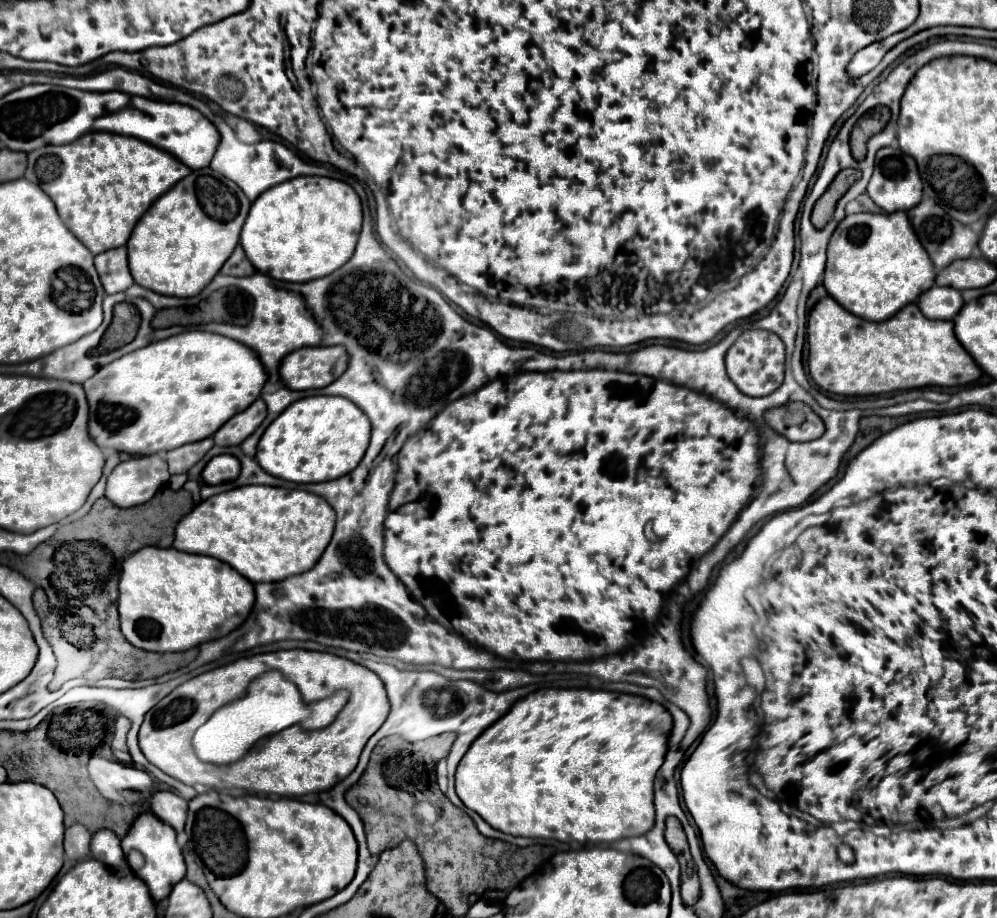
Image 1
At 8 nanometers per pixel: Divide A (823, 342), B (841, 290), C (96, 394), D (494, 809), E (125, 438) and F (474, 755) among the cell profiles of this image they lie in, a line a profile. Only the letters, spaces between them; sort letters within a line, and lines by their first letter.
A
B
C E
D F

